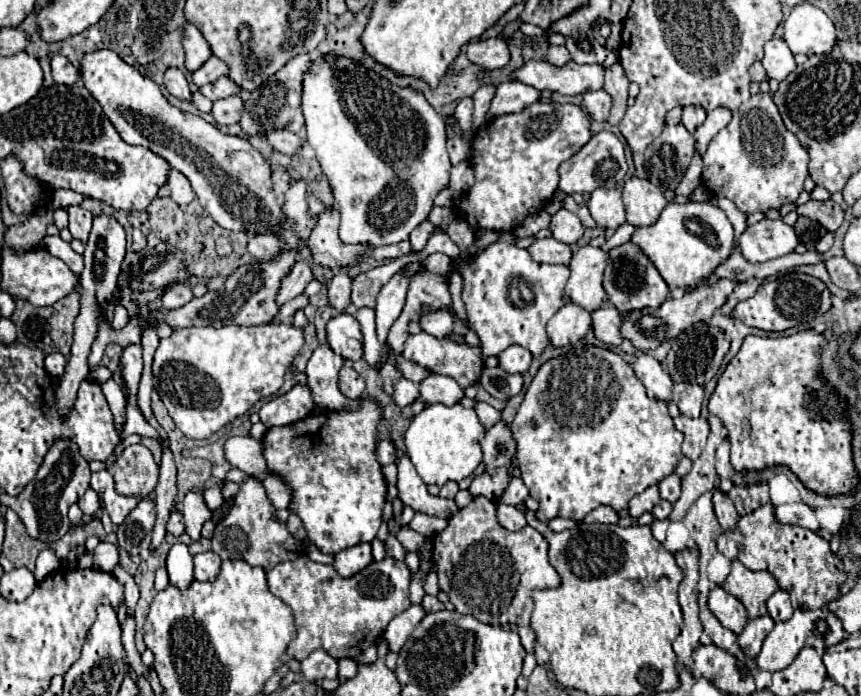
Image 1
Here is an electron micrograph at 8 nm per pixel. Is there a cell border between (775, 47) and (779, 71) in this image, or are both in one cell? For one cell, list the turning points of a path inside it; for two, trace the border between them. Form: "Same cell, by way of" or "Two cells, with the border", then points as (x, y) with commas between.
Same cell, by way of (785, 58)

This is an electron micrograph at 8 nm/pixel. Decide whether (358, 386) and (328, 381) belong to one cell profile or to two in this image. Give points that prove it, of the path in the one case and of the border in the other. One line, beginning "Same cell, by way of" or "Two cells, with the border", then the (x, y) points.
Two cells, with the border (346, 364), (343, 365), (343, 368), (340, 370), (339, 373), (338, 382), (340, 392), (351, 400), (360, 400)

